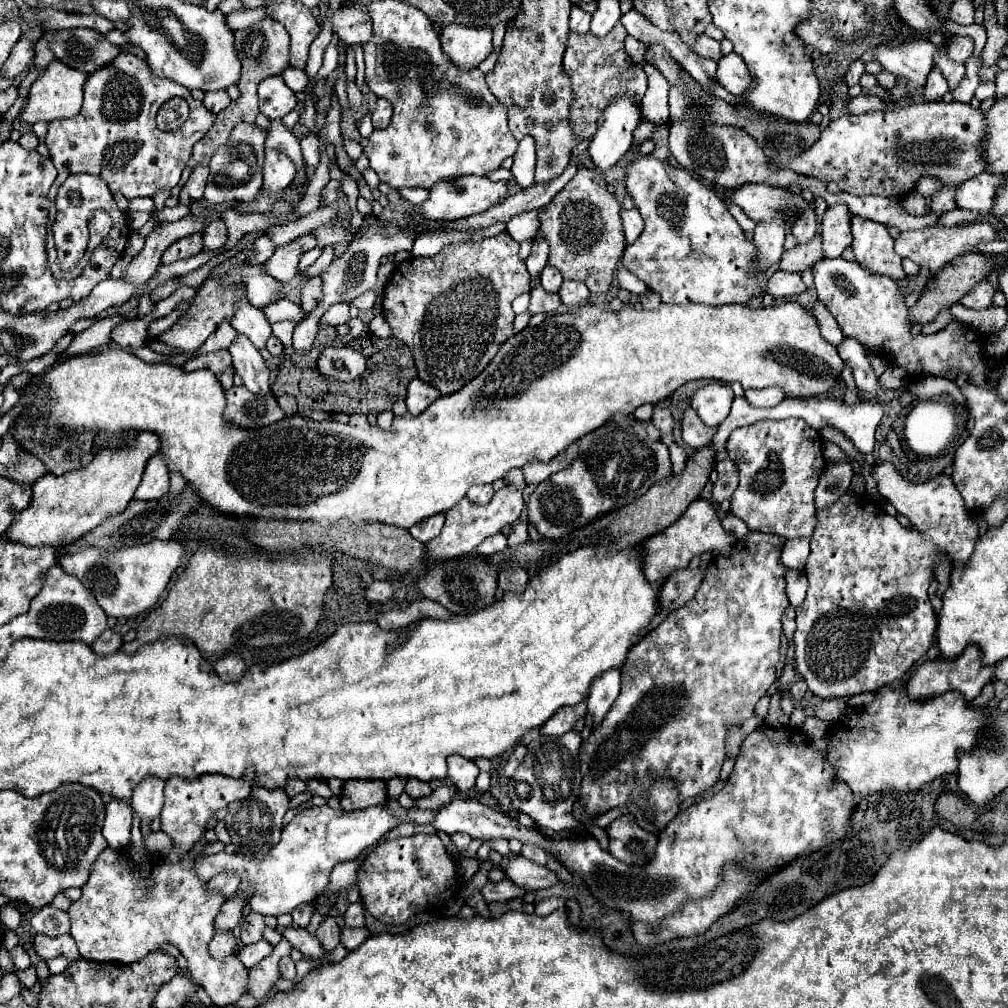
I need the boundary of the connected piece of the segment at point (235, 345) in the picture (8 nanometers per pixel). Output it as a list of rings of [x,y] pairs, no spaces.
[[[239,333],[237,339],[229,345],[229,353],[233,357],[233,369],[243,379],[243,385],[253,393],[269,395],[269,369],[253,343]]]

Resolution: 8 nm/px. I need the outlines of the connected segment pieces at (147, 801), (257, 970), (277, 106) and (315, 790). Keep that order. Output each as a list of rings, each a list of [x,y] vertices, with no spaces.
[[[147,777],[139,787],[135,787],[131,797],[131,807],[143,825],[149,825],[155,817],[159,817],[163,807],[163,787],[165,781]]]
[[[281,939],[281,943],[277,943],[273,947],[271,955],[267,955],[255,967],[247,969],[247,973],[249,973],[249,977],[247,977],[247,993],[249,995],[253,995],[255,999],[263,999],[273,989],[273,985],[281,979],[279,959],[283,955],[289,955],[289,951],[291,951],[291,943],[287,943],[287,939]]]
[[[281,75],[267,77],[259,83],[259,111],[269,119],[281,119],[291,109],[295,109],[297,97],[285,85]]]
[[[309,781],[309,791],[311,791],[313,795],[321,795],[321,797],[325,797],[325,799],[329,799],[329,797],[333,795],[333,791],[329,789],[329,785],[327,785],[325,781]]]

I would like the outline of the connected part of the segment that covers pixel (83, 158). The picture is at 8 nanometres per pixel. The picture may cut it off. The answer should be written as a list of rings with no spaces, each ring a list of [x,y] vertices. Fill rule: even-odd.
[[[119,53],[119,59],[97,69],[85,81],[83,111],[75,119],[57,119],[49,123],[45,143],[59,171],[57,185],[59,181],[65,181],[73,173],[91,173],[91,175],[101,177],[111,187],[113,193],[119,193],[127,199],[153,197],[159,189],[173,189],[179,183],[181,173],[191,157],[193,145],[205,135],[207,129],[211,129],[213,121],[215,121],[215,113],[209,111],[201,101],[195,101],[189,89],[181,87],[175,81],[155,79],[143,59],[139,59],[133,53]],[[171,97],[183,97],[189,103],[189,119],[183,123],[183,133],[181,131],[167,133],[167,131],[157,129],[155,125],[157,109]]]

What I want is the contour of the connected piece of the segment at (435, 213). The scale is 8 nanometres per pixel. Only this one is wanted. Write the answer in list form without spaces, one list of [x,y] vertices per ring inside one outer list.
[[[465,175],[459,179],[447,179],[439,181],[433,189],[429,189],[429,199],[417,207],[417,213],[423,215],[425,219],[441,221],[441,219],[463,219],[471,217],[477,213],[487,211],[489,207],[497,205],[507,197],[507,183],[505,181],[489,181],[487,177],[475,177],[475,175]]]

